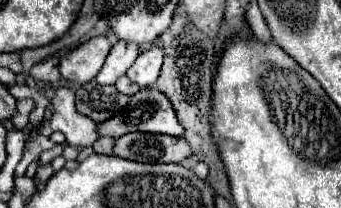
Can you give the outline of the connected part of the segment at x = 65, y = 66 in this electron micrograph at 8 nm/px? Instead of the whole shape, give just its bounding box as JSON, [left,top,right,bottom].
[59,36,111,84]

